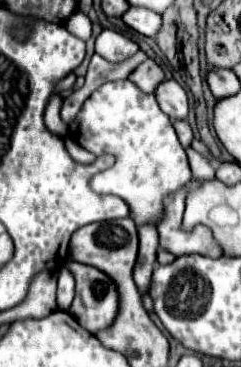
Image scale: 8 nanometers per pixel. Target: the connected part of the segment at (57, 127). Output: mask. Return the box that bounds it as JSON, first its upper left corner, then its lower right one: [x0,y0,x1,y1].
[44,92,66,136]

